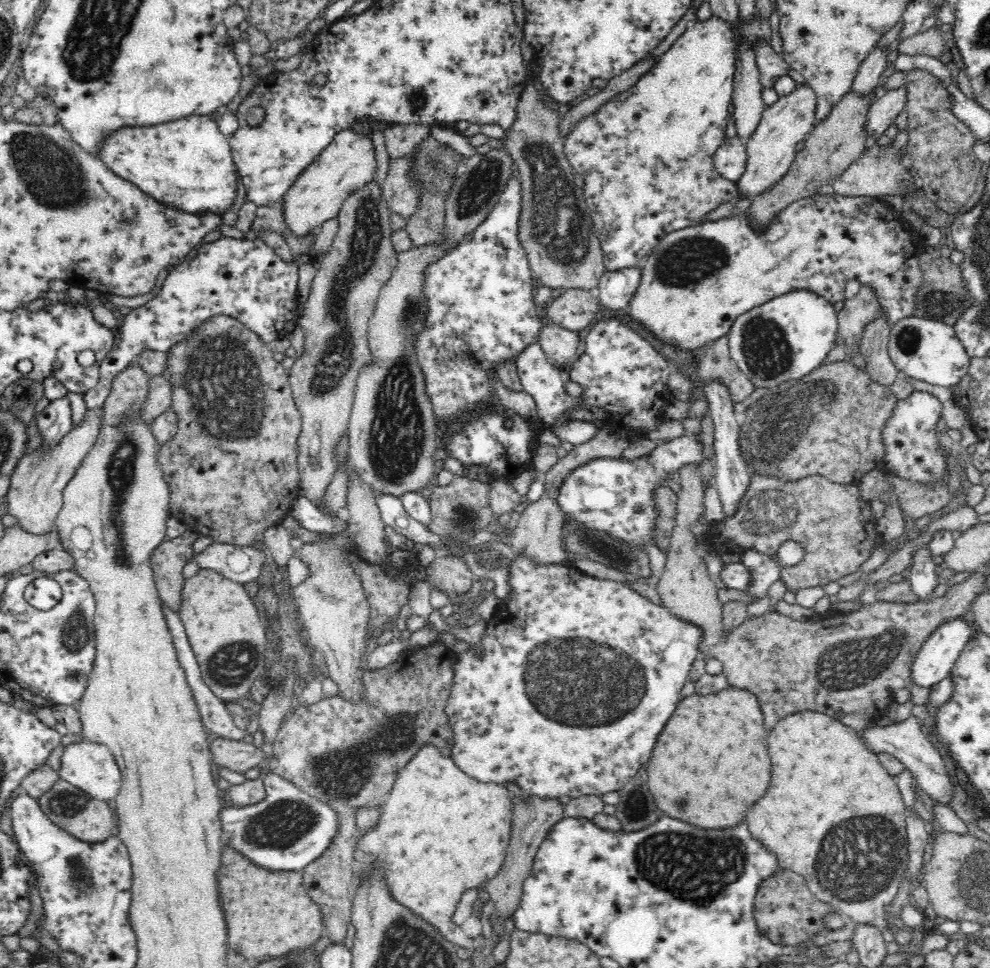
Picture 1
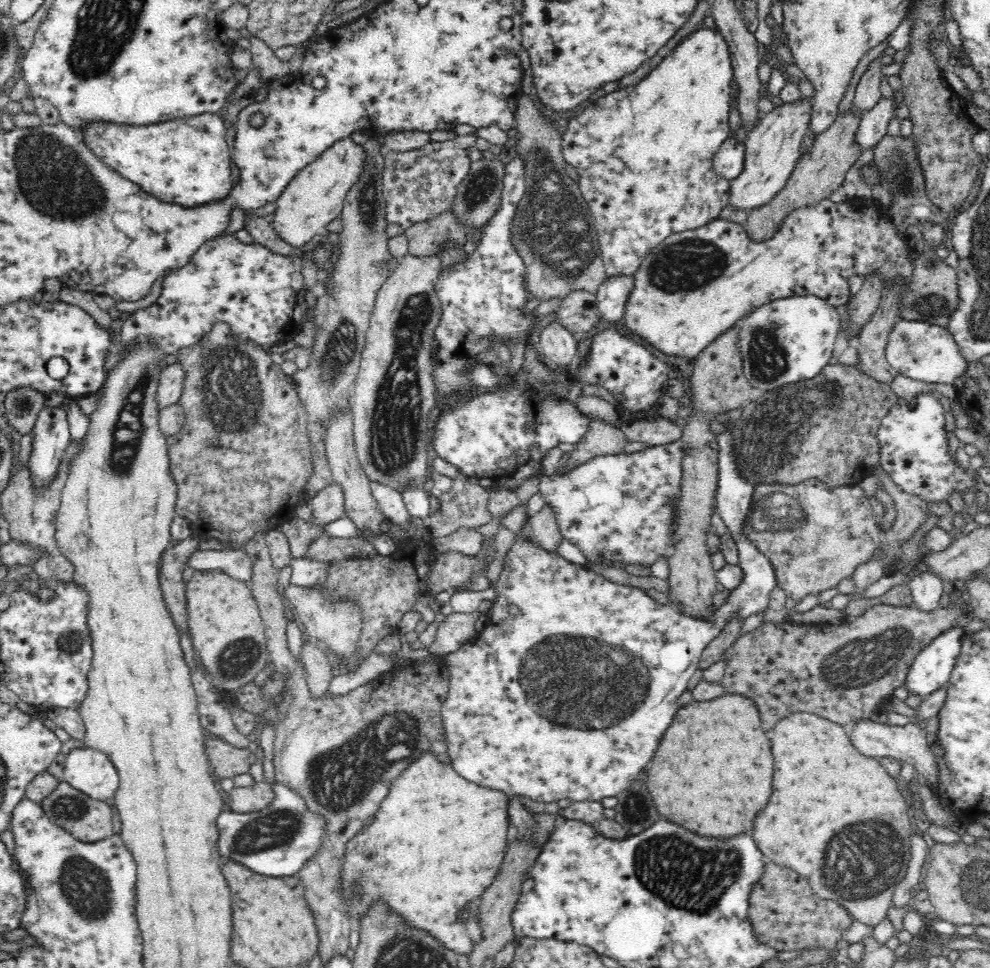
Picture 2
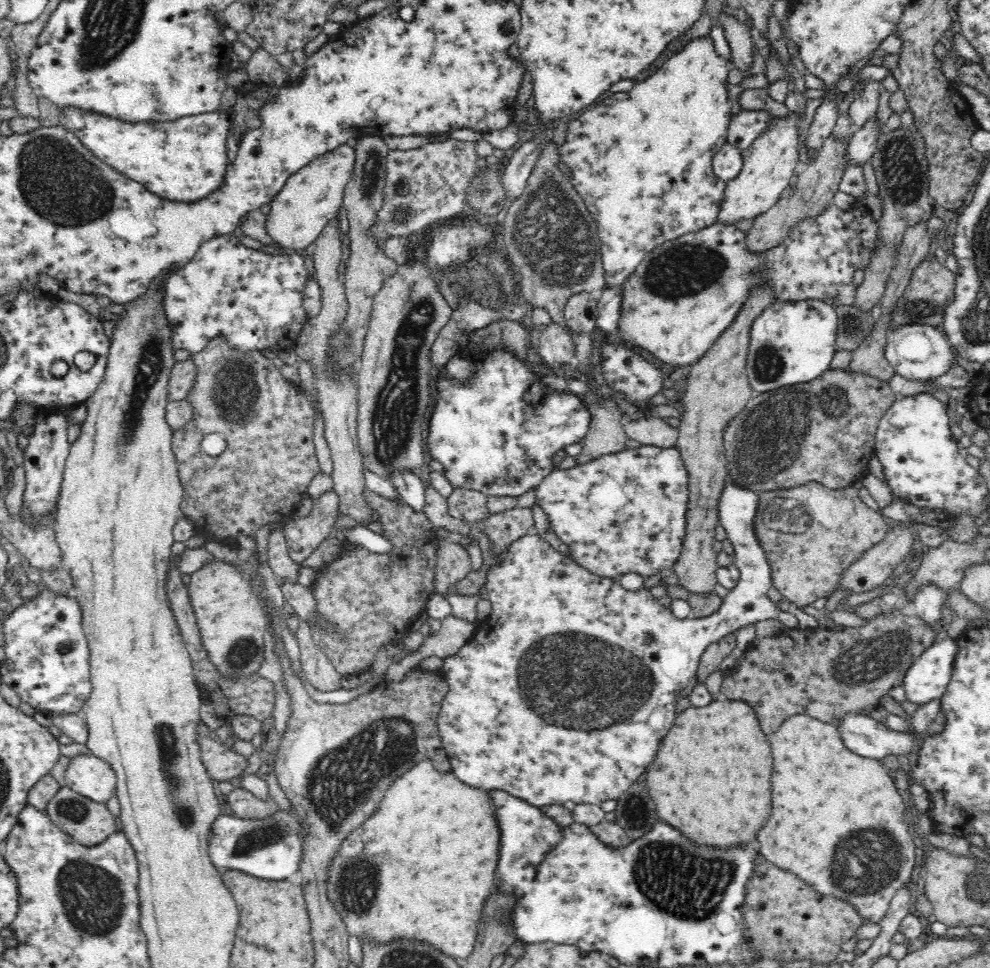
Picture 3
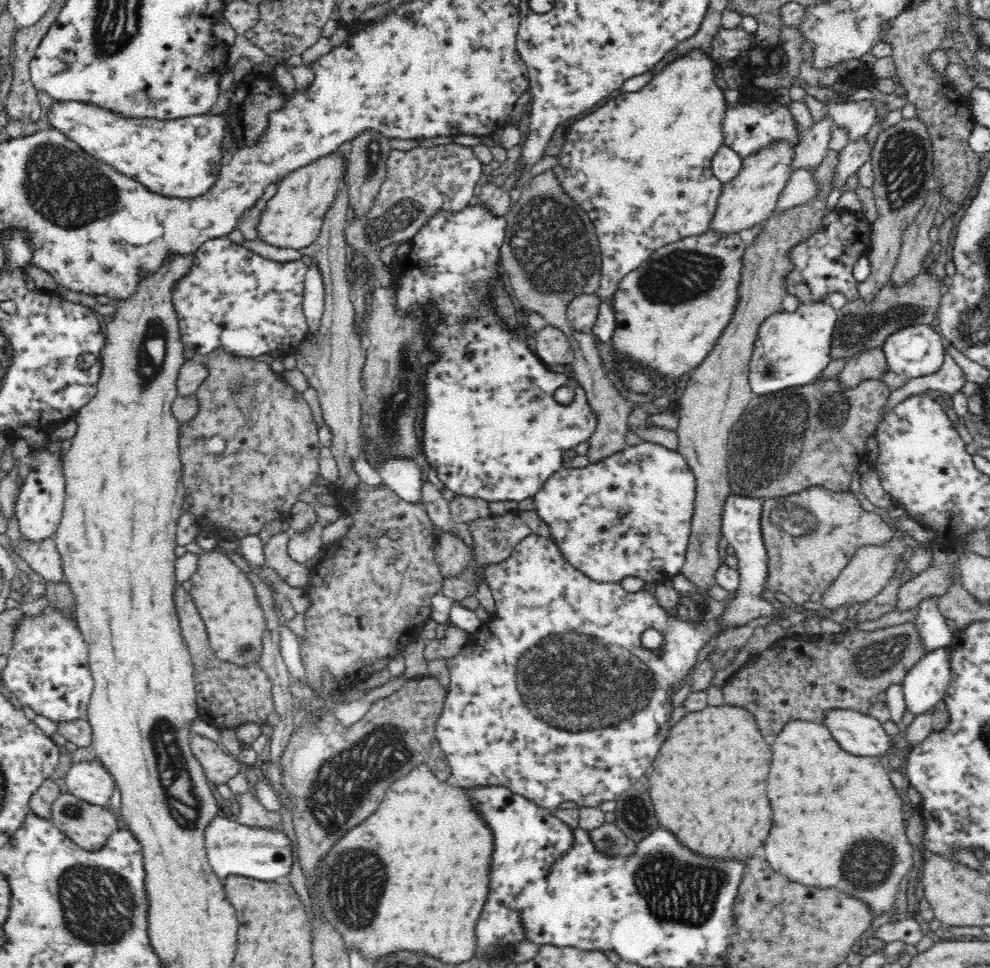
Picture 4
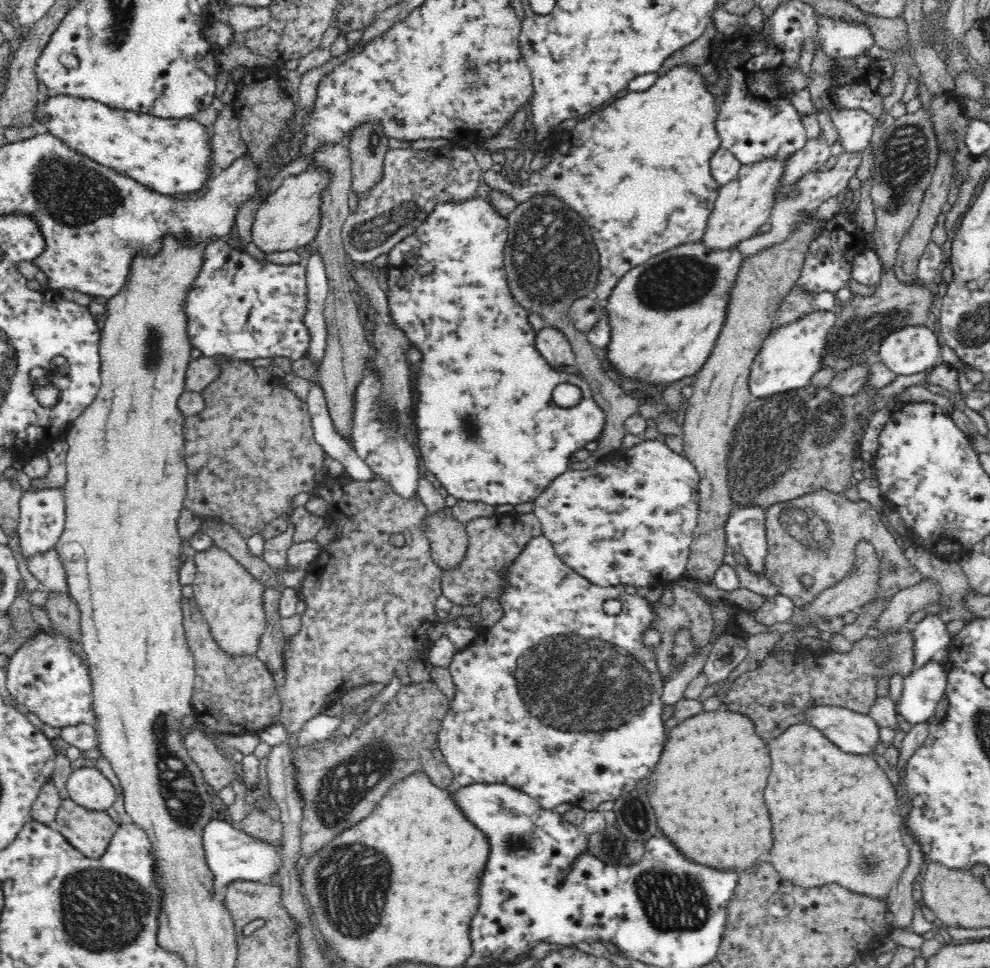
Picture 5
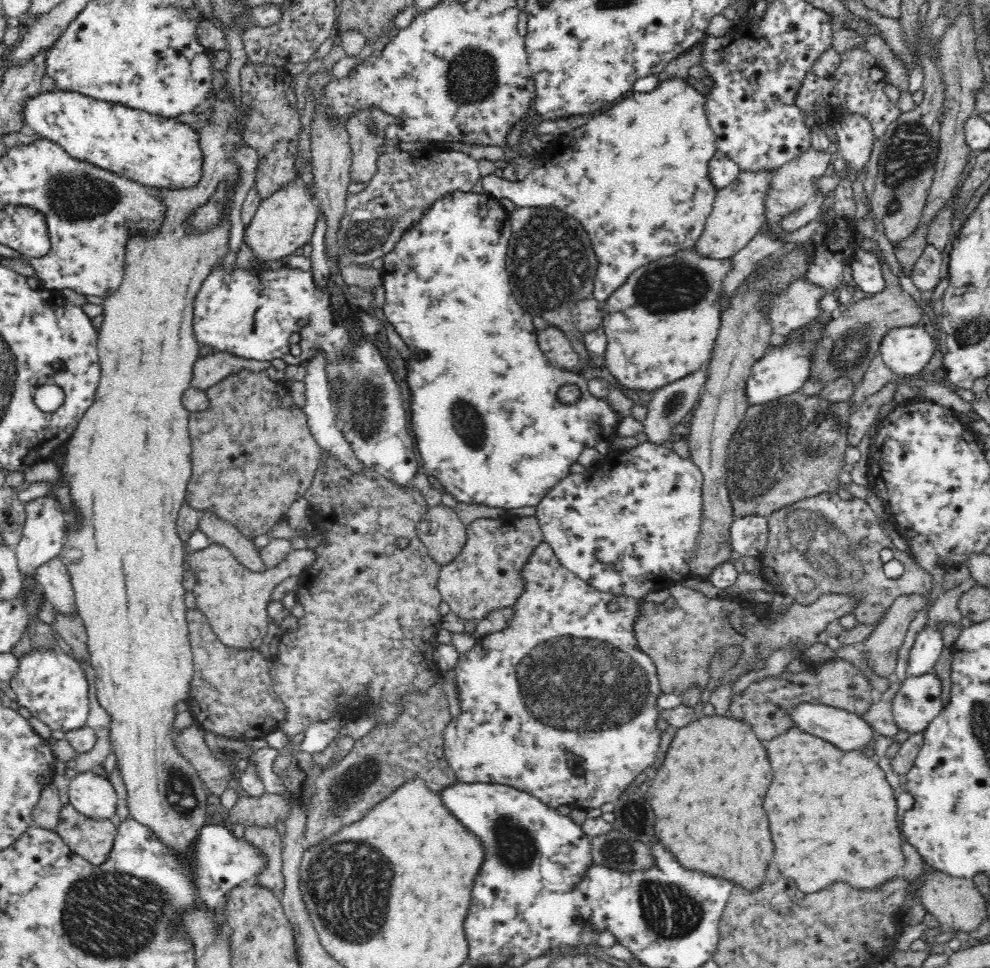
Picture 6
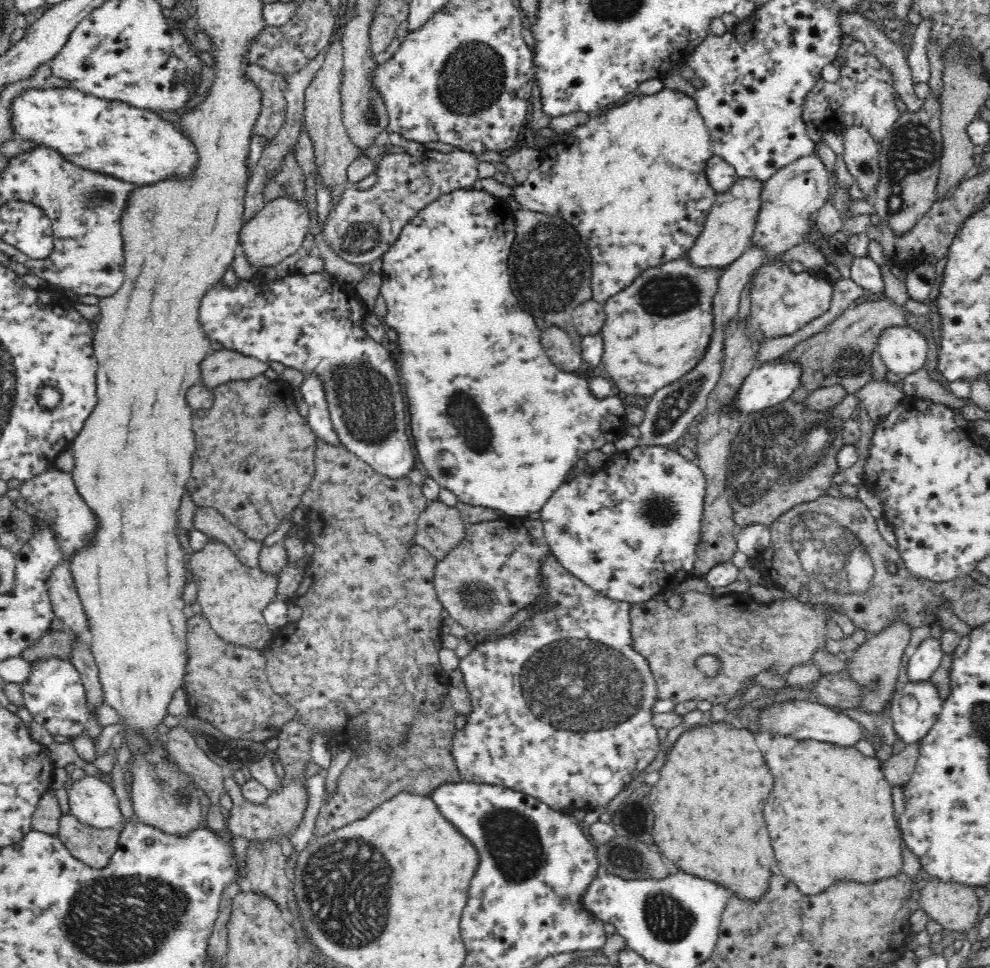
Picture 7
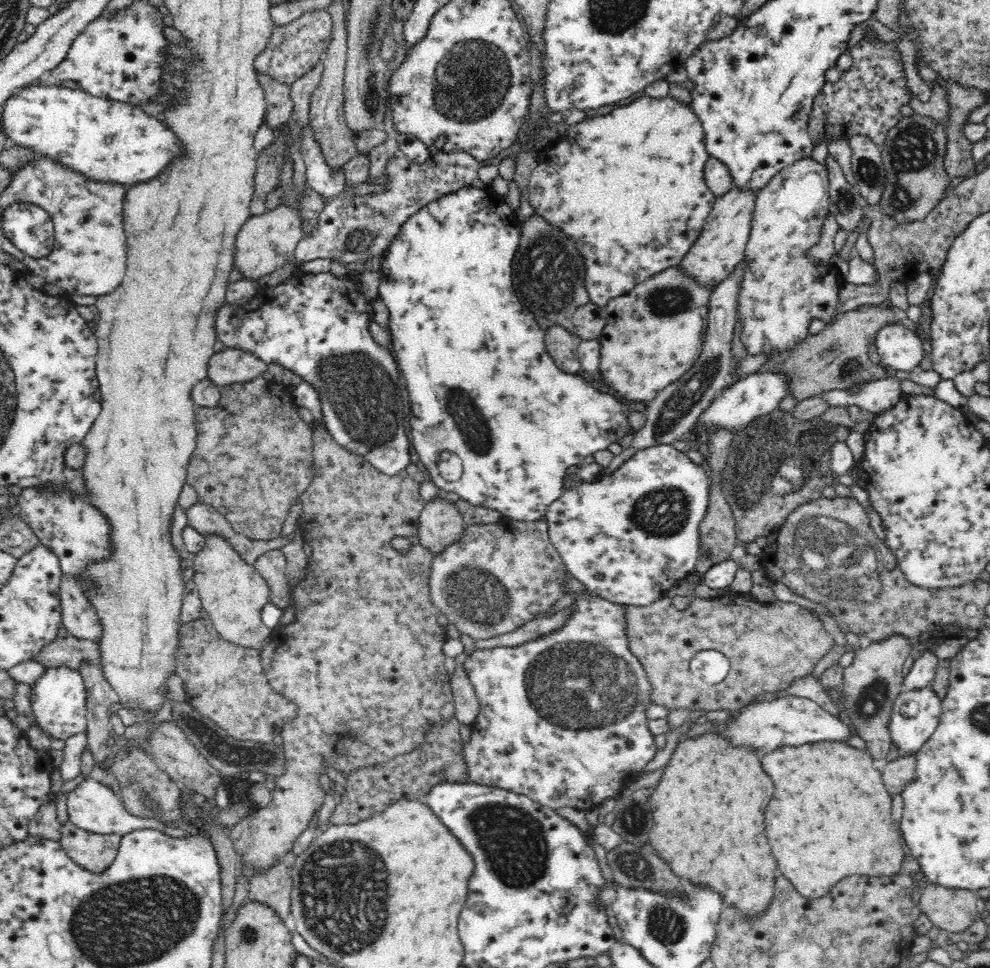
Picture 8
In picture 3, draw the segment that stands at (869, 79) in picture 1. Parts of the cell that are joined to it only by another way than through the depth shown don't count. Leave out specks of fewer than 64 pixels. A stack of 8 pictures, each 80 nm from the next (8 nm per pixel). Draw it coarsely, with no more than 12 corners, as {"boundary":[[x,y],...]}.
{"boundary":[[881,80],[866,81],[848,110],[854,129],[876,114]]}

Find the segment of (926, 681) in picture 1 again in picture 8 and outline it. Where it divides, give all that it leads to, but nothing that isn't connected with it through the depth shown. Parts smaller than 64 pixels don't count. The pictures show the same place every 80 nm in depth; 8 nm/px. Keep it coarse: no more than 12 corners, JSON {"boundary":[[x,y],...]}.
{"boundary":[[930,686],[903,689],[889,732],[900,754],[916,754],[936,730],[942,700]]}

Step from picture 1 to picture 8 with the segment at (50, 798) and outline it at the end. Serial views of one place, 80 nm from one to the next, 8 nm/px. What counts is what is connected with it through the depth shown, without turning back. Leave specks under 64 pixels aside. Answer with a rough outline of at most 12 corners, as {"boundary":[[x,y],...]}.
{"boundary":[[61,824],[60,844],[79,866],[102,873],[114,862],[120,834]]}

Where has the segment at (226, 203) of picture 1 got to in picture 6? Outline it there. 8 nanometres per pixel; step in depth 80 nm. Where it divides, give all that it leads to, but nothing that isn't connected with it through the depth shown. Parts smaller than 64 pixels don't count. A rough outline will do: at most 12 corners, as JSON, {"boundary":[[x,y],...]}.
{"boundary":[[68,90],[27,128],[160,190],[202,180],[196,125]]}

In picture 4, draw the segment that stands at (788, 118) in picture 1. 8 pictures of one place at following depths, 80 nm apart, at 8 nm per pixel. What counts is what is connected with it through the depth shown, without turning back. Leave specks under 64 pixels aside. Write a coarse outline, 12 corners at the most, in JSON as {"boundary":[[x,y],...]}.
{"boundary":[[789,138],[745,156],[723,184],[709,228],[740,232],[765,221],[790,181]]}

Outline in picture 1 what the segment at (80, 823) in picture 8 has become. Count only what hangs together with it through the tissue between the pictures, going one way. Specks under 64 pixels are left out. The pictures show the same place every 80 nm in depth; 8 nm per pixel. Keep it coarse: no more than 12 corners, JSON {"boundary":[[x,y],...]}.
{"boundary":[[64,746],[60,778],[108,802],[122,771],[110,747]]}

